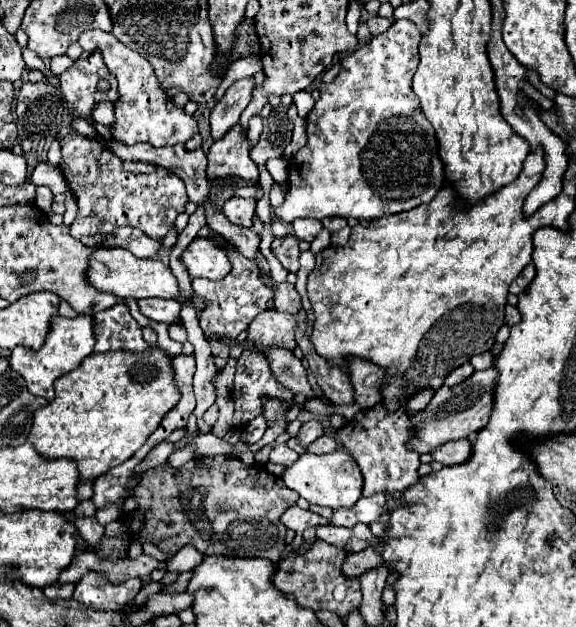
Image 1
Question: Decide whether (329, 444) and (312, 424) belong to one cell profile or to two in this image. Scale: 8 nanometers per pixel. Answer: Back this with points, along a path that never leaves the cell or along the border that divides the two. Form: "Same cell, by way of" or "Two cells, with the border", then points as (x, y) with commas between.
Two cells, with the border (307, 449), (307, 447), (311, 445), (313, 441), (315, 441), (315, 439), (322, 437), (326, 432)

